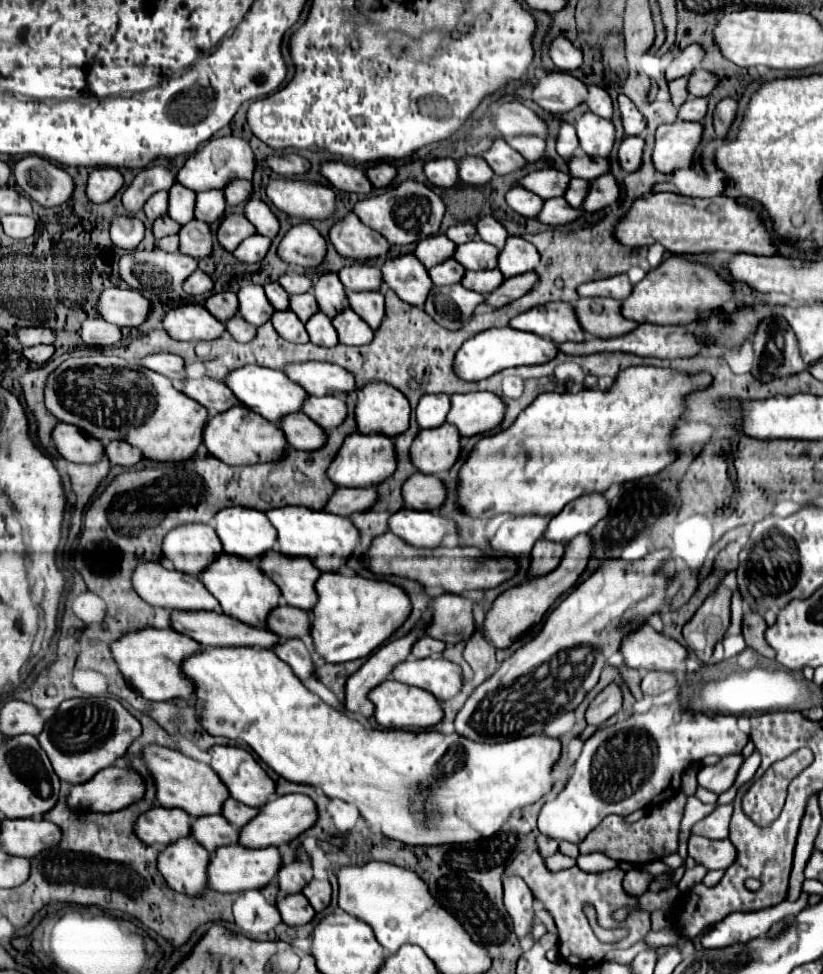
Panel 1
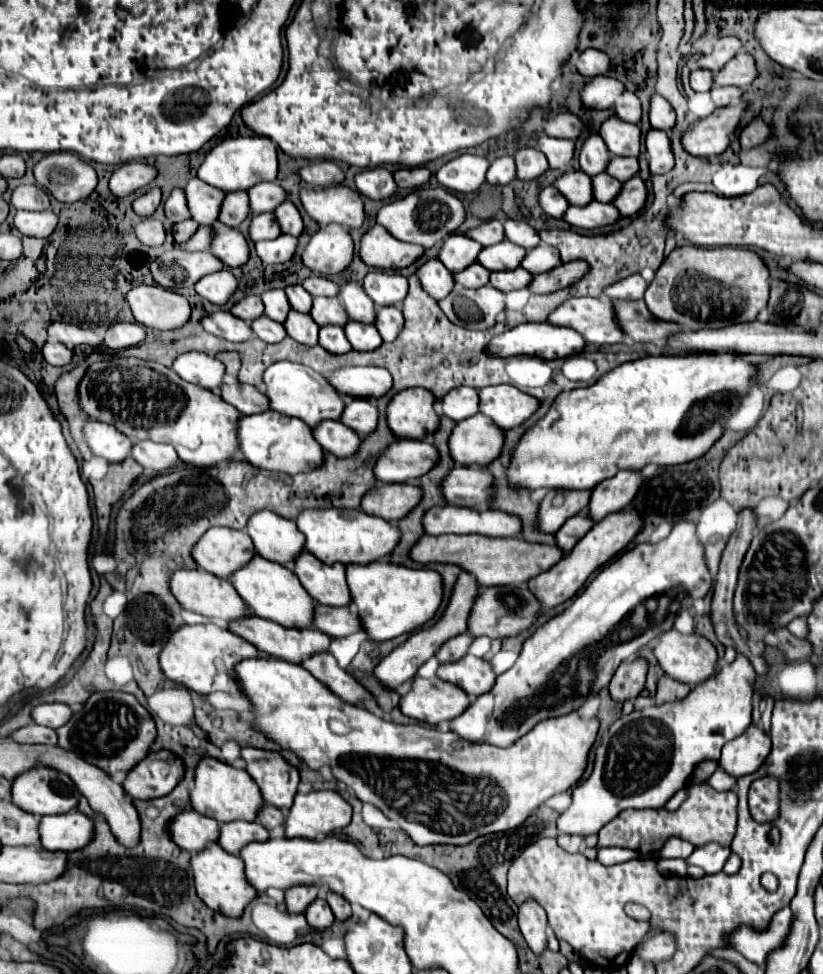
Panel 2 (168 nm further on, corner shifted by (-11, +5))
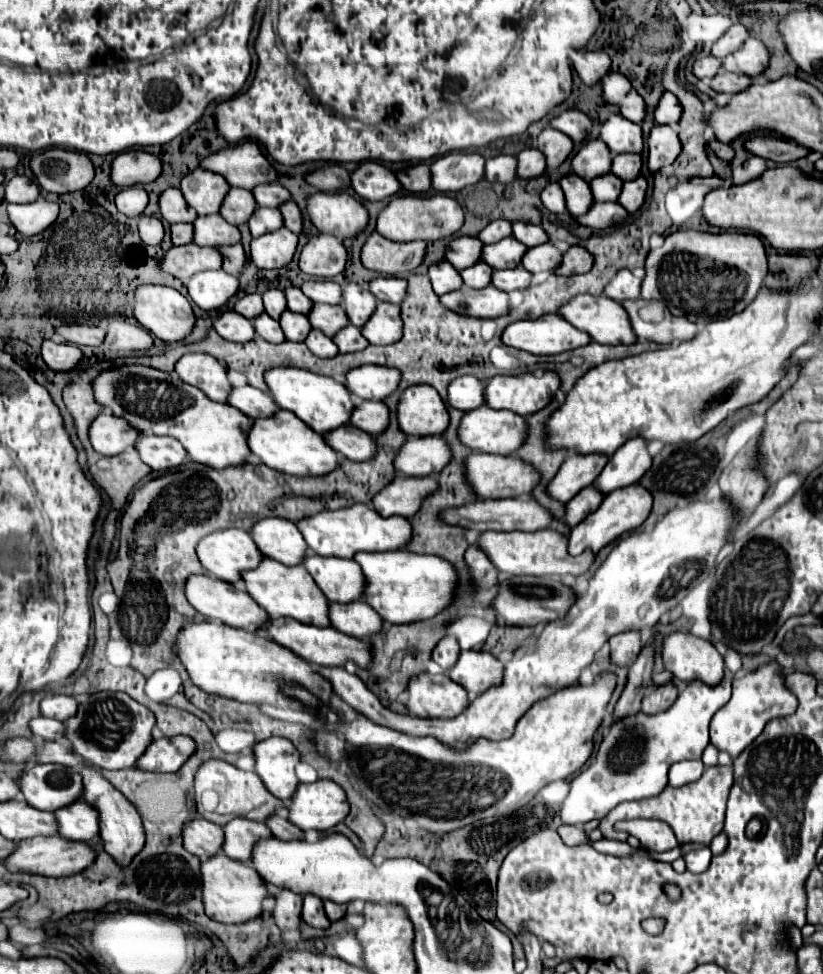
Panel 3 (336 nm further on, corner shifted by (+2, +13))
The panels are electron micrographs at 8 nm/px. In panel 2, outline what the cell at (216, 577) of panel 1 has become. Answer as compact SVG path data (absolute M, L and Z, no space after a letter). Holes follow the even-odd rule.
M254 556L250 560L250 564L242 566L234 576L232 576L232 584L236 588L236 592L244 598L244 602L248 604L250 612L272 620L284 628L312 628L312 618L314 618L314 598L300 586L298 576L278 564L278 562L270 562L262 556Z

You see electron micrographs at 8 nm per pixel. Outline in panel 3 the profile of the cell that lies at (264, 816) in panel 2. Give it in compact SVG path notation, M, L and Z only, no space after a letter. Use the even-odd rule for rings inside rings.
M271 814L267 820L265 820L267 828L271 830L271 834L277 834L279 838L303 838L303 832L297 830L297 826L293 826L289 820L285 818L279 818L277 814Z

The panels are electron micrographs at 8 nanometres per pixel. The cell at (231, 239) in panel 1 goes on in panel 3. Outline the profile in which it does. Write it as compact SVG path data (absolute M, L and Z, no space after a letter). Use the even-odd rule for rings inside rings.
M259 206L255 208L247 224L249 224L251 236L261 236L265 232L273 232L283 226L281 212L277 208L259 208Z

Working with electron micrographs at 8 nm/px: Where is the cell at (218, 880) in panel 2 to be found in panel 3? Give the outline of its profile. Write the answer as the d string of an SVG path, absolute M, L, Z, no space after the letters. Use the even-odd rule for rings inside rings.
M215 854L201 862L201 890L205 914L223 924L241 924L261 916L261 902L269 896L265 882L259 874L255 874L251 864L227 858L225 854Z

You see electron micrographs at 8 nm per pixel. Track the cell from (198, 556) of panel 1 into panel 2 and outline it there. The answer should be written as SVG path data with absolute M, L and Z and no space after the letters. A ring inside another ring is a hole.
M222 526L210 528L192 550L198 568L226 580L234 570L246 566L254 554L254 544L246 532Z

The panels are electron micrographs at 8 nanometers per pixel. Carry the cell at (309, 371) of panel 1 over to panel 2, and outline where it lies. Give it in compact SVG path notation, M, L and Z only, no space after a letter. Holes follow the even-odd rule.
M374 366L338 368L328 376L328 382L344 396L382 398L392 388L390 372Z

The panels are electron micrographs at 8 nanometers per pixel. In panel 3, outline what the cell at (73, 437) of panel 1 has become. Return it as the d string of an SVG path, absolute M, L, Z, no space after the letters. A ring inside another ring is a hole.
M101 412L89 426L89 442L103 456L115 456L133 448L137 436L137 430L109 412Z

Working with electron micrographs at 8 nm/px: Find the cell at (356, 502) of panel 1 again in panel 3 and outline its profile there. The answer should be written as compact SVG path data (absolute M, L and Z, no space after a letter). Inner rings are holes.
M395 476L393 482L389 482L379 494L373 496L371 504L381 516L405 516L411 518L425 494L429 490L437 488L437 480L433 476L425 478L407 478L407 476Z

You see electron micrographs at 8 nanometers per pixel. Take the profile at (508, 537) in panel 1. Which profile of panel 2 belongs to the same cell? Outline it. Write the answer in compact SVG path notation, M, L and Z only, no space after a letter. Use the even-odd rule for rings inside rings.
M550 490L540 502L540 530L556 532L568 518L580 514L590 502L590 490Z

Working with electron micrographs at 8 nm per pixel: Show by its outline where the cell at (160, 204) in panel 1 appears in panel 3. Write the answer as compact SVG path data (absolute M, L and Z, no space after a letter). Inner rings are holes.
M167 188L159 196L159 206L161 206L161 216L169 224L173 224L173 222L193 222L193 218L197 218L197 212L191 206L187 206L179 188Z

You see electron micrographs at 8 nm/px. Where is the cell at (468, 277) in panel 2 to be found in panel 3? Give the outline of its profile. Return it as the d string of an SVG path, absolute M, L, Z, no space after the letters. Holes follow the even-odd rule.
M475 262L473 266L469 268L463 268L459 270L461 278L463 278L463 284L469 286L469 288L479 288L479 286L487 286L489 284L489 274L493 272L493 268L485 262Z

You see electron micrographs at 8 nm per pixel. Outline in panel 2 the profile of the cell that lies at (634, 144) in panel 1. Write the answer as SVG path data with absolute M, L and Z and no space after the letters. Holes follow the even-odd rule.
M650 130L646 136L646 150L652 174L666 174L674 168L672 140L662 130Z

